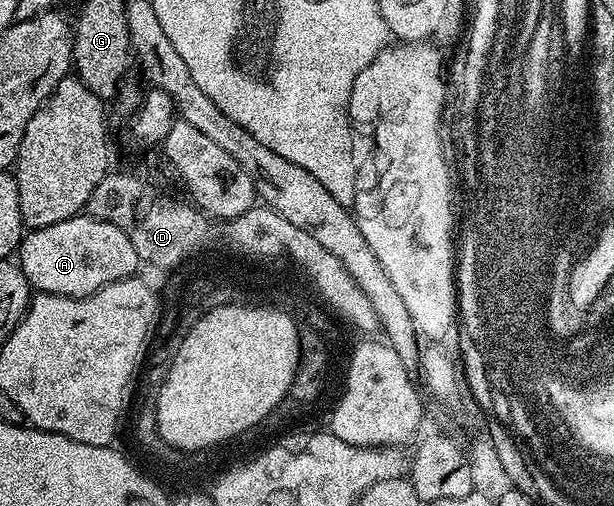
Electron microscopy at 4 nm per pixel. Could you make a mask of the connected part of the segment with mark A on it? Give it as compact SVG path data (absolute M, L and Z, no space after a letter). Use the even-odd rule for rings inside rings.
M76 215L44 229L32 229L19 242L17 264L39 293L88 297L109 283L132 276L141 262L129 235L113 223Z

